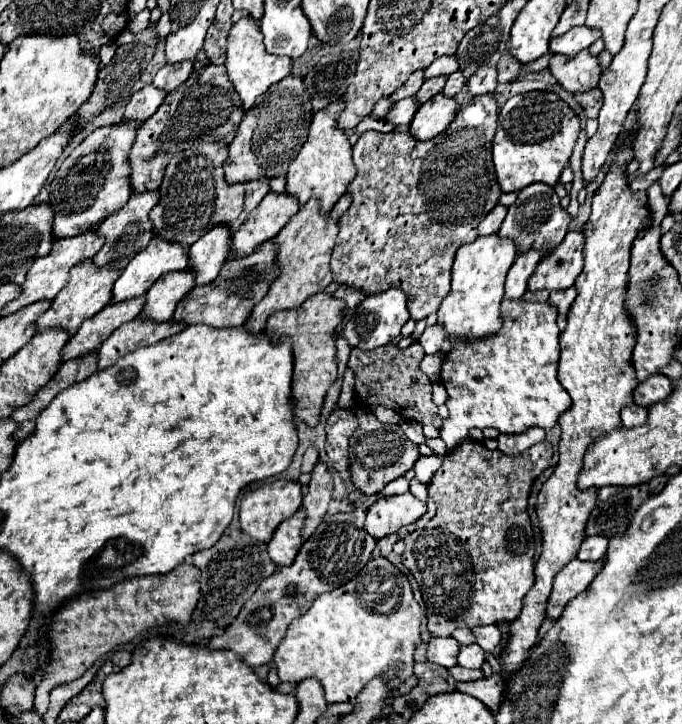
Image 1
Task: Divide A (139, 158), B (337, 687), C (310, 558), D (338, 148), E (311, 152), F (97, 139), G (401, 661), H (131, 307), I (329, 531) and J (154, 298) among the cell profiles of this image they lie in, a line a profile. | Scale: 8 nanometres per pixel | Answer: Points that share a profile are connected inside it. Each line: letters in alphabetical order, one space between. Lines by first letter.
A
B G
C I
D E
F
H
J

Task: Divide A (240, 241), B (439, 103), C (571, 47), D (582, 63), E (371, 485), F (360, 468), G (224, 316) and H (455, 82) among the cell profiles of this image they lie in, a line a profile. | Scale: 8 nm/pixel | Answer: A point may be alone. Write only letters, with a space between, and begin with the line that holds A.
A
B
C
D
E F
G
H

